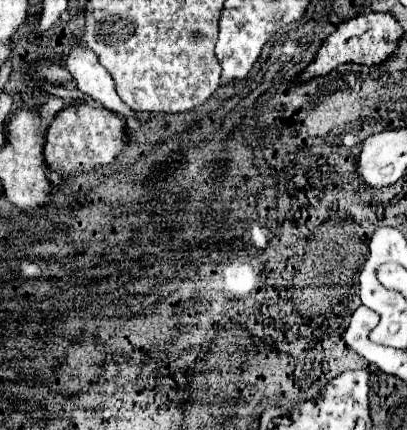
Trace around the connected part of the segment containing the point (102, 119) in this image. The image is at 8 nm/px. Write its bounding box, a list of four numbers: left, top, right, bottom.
[45,103,127,175]

